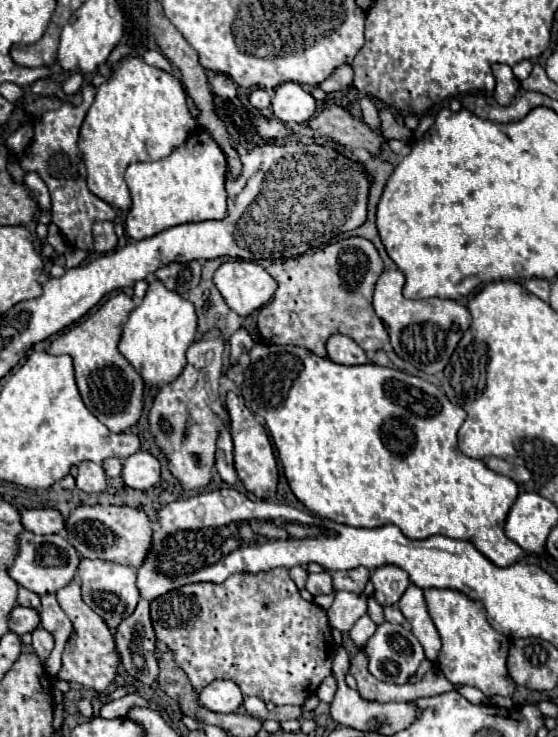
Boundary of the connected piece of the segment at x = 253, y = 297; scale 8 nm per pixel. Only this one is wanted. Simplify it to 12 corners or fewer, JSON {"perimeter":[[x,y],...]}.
{"perimeter":[[222,263],[214,285],[242,317],[266,305],[278,287],[262,265]]}

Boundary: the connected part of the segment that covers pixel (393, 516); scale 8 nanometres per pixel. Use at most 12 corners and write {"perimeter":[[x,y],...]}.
{"perimeter":[[252,347],[244,401],[292,493],[498,567],[510,477],[420,377]]}

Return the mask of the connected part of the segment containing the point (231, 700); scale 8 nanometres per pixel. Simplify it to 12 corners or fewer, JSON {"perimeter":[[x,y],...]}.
{"perimeter":[[212,681],[198,703],[214,713],[234,713],[242,691],[232,681]]}

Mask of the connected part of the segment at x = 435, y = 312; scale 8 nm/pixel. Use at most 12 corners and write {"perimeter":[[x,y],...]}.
{"perimeter":[[384,271],[374,311],[396,355],[444,371],[472,317],[450,299],[410,301]]}

